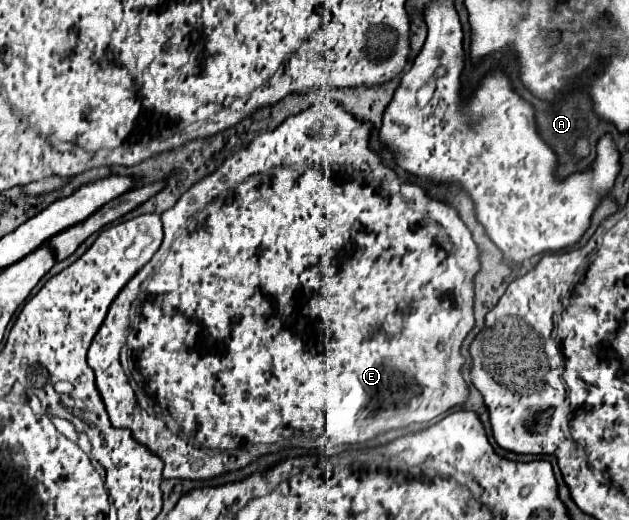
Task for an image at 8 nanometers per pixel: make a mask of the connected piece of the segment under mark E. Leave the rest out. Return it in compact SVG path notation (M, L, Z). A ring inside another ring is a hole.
M325 100L325 102L327 102L327 126L325 126L325 106L323 106L323 102L317 102L317 104L313 104L309 110L303 110L303 112L299 112L297 116L291 116L289 120L285 120L283 124L279 124L275 130L267 130L265 134L259 134L257 138L253 138L253 142L251 142L249 146L245 146L245 148L237 150L235 154L231 154L229 158L225 158L223 164L221 164L215 172L211 172L211 174L207 174L205 178L201 178L199 182L195 182L195 184L175 202L175 206L171 206L169 210L165 210L165 214L161 214L163 232L165 232L163 244L161 244L161 248L157 250L157 254L149 260L149 266L141 268L141 270L137 272L137 276L131 278L131 280L137 280L137 278L147 278L147 280L145 280L143 284L141 284L141 280L139 280L137 284L129 284L129 282L125 284L125 290L121 290L121 294L113 300L113 306L109 308L109 314L107 314L105 322L101 324L99 332L97 332L95 338L93 338L93 344L91 344L89 354L87 354L87 358L89 358L87 362L89 362L89 366L91 366L93 372L95 372L95 386L97 386L97 392L99 392L99 396L101 396L105 408L107 408L107 414L109 414L111 424L113 424L115 428L127 428L127 430L131 430L133 438L135 438L139 444L147 446L155 456L161 456L161 460L163 460L163 464L165 464L165 468L163 468L163 478L165 478L165 480L169 480L169 478L179 478L179 480L209 480L209 478L217 478L217 476L221 476L221 474L225 474L225 472L231 472L231 470L241 470L241 468L245 468L247 464L255 462L255 460L259 458L259 452L261 452L261 456L265 456L265 454L269 454L269 452L279 452L279 450L287 448L289 444L291 444L291 448L297 446L297 436L299 436L298 445L302 446L306 444L302 447L316 448L317 452L315 453L331 457L347 449L357 449L360 445L364 445L368 440L371 440L373 436L377 436L377 434L381 434L393 428L405 427L412 423L429 422L441 416L450 408L465 404L465 400L467 400L467 396L469 396L467 382L465 382L463 376L461 376L461 368L464 364L464 359L460 349L463 340L465 340L465 336L471 332L471 328L473 328L473 324L475 324L473 318L471 318L471 312L469 312L469 310L471 310L469 302L473 300L473 278L475 278L475 274L479 272L479 246L475 244L475 240L473 240L473 236L471 236L471 230L465 226L465 222L459 218L459 214L457 214L457 210L455 210L453 206L447 206L447 204L443 204L443 202L439 202L439 200L429 198L427 192L425 192L421 186L415 186L415 184L407 182L405 178L397 176L391 168L387 168L387 166L383 164L381 156L369 146L369 134L371 134L371 130L369 130L371 124L369 124L369 122L363 122L363 120L355 118L353 114L349 114L349 112L343 110L343 108L341 108L341 112L339 112L339 108L331 104L331 102L335 102L335 100ZM139 284L141 284L143 298L139 300L139 304L137 304L137 308L135 308L135 314L133 314L133 320L131 320L131 330L129 330L129 304L131 304L131 300L133 300L133 294L137 294ZM461 300L465 300L465 304L463 304L463 306L465 306L465 316L463 316L463 318L461 318ZM459 320L461 320L461 330L457 330L457 346L453 346L453 332L455 332ZM125 334L129 334L129 336L127 336L127 350L129 350L129 360L131 360L131 364L129 364L129 376L131 376L131 368L133 368L133 376L135 376L139 388L143 388L143 392L145 392L147 398L151 398L157 406L161 406L163 410L167 410L167 412L171 414L171 418L175 418L177 426L181 426L181 432L179 432L179 434L173 434L173 436L171 436L171 430L165 426L163 420L155 420L155 418L149 418L149 416L145 418L143 410L139 408L139 404L137 404L137 400L135 400L135 394L133 394L133 390L131 390L131 386L129 386L129 380L127 380L127 376L125 376L120 362L120 352L121 348L123 348L123 344L125 344ZM263 444L281 444L281 448L259 448L259 446L263 446Z

